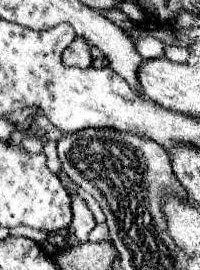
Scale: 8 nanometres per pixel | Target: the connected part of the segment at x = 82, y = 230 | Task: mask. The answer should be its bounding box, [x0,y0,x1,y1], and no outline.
[71,192,95,242]

